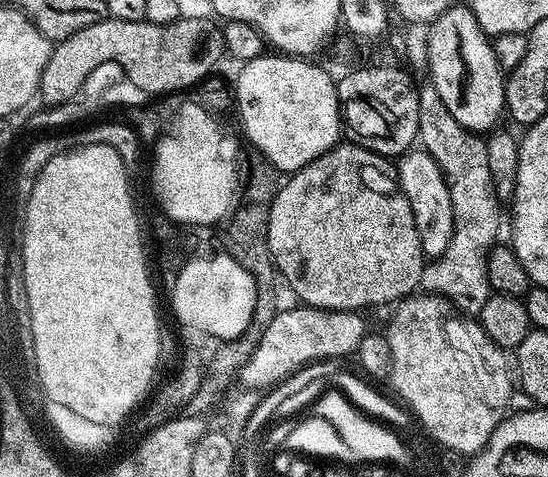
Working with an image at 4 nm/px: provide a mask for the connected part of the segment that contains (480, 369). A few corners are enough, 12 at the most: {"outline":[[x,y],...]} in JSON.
{"outline":[[410,295],[387,336],[419,425],[480,453],[515,377],[480,320]]}

